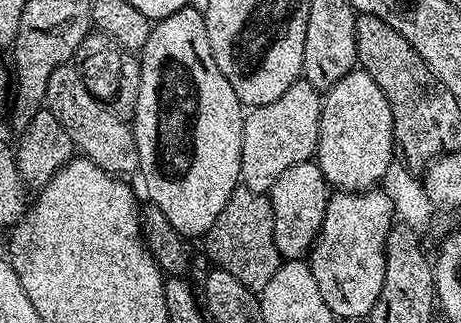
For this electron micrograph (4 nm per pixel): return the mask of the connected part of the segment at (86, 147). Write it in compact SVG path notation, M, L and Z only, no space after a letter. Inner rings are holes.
M65 65L54 69L44 101L47 110L52 111L66 133L70 133L73 148L83 158L94 161L94 165L117 177L130 177L128 175L139 172L138 149L131 126L93 97L75 66Z

